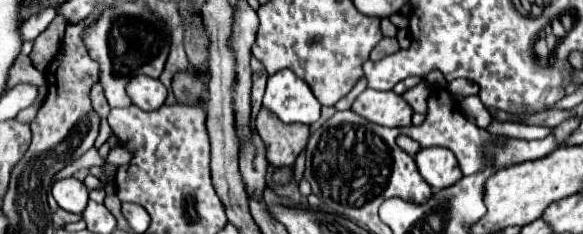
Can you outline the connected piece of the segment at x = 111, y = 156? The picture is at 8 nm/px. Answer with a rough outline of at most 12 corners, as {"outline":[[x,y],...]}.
{"outline":[[121,146],[109,151],[106,162],[116,166],[128,165],[131,153]]}

